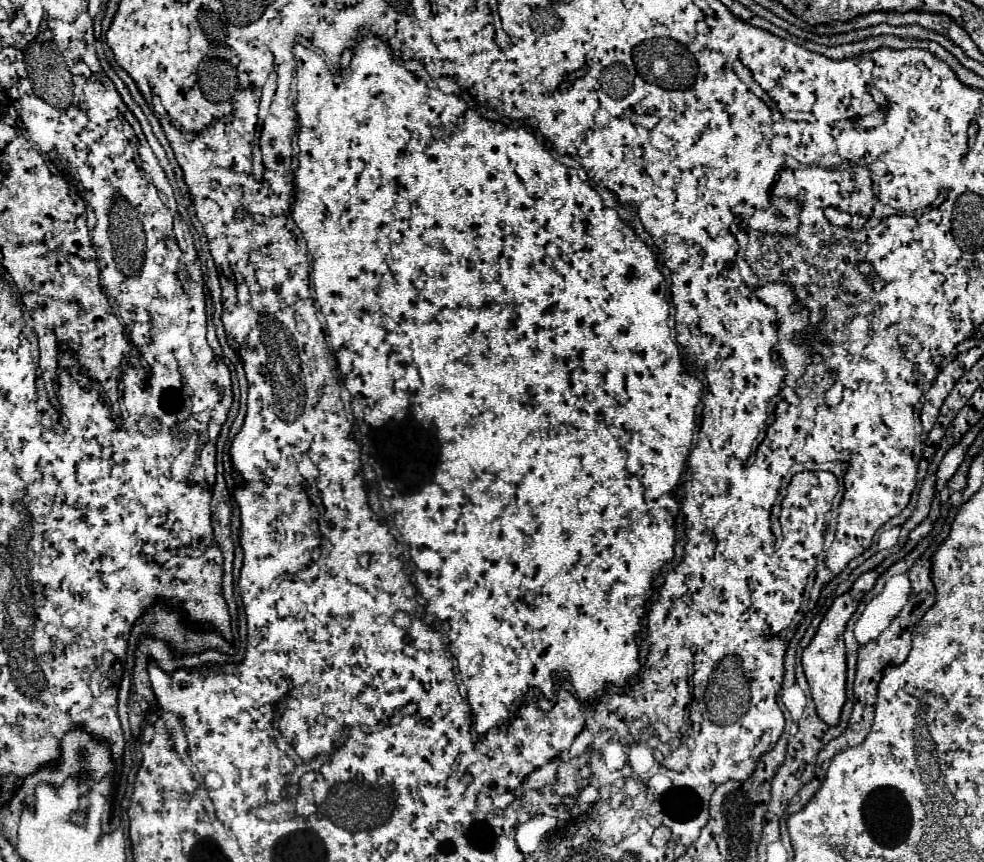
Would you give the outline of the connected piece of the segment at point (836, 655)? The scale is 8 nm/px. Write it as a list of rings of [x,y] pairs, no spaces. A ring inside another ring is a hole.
[[[935,496],[935,500],[933,500],[929,516],[927,516],[915,530],[909,532],[909,538],[907,538],[905,546],[903,546],[899,552],[895,552],[895,554],[891,554],[889,558],[885,558],[885,560],[883,560],[877,568],[873,568],[871,572],[861,574],[861,576],[855,580],[855,584],[851,586],[851,590],[849,590],[847,594],[841,594],[839,598],[835,598],[833,606],[829,608],[829,612],[825,614],[823,622],[821,622],[821,626],[819,626],[815,638],[813,638],[811,644],[803,650],[801,664],[803,664],[805,676],[807,676],[807,682],[809,682],[809,688],[811,688],[813,702],[815,702],[815,706],[817,706],[817,714],[821,716],[821,720],[825,720],[825,724],[835,726],[835,724],[839,722],[839,714],[841,714],[841,708],[843,708],[843,704],[845,704],[845,644],[843,644],[843,632],[845,632],[847,620],[849,620],[851,614],[857,610],[857,604],[859,604],[859,600],[863,598],[863,594],[873,588],[875,580],[877,580],[891,564],[895,564],[897,560],[901,560],[903,556],[907,556],[907,554],[915,548],[915,544],[917,544],[919,540],[923,540],[923,538],[931,532],[933,522],[937,520],[937,516],[939,516],[939,496]]]

